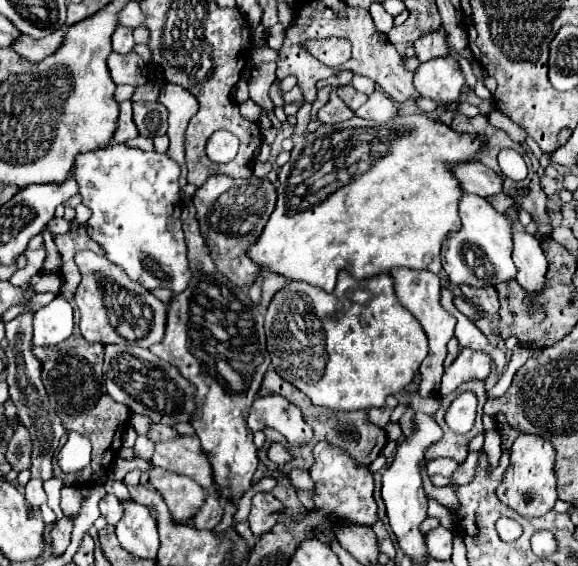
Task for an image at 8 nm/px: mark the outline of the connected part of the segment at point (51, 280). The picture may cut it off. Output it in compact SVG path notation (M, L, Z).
M40 272L32 278L32 286L34 286L36 292L54 292L54 294L58 294L58 290L62 286L62 278L60 278L60 274Z

